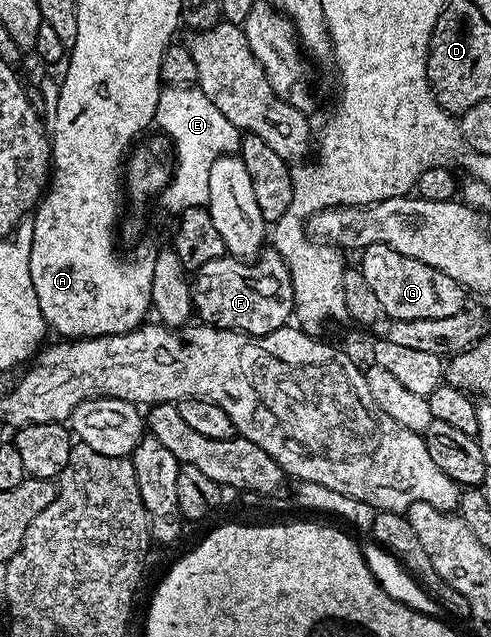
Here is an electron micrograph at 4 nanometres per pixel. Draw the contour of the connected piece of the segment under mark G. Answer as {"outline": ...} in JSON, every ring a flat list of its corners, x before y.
{"outline":[[371,244,360,252,359,270,367,277,367,285,379,297,386,316,389,319,415,321,416,319,438,319,451,317,455,313,466,310,467,292,461,284,456,283,447,273,435,269,431,265,423,265,423,261,415,261,415,257,403,257,403,253,395,253,387,245]]}

